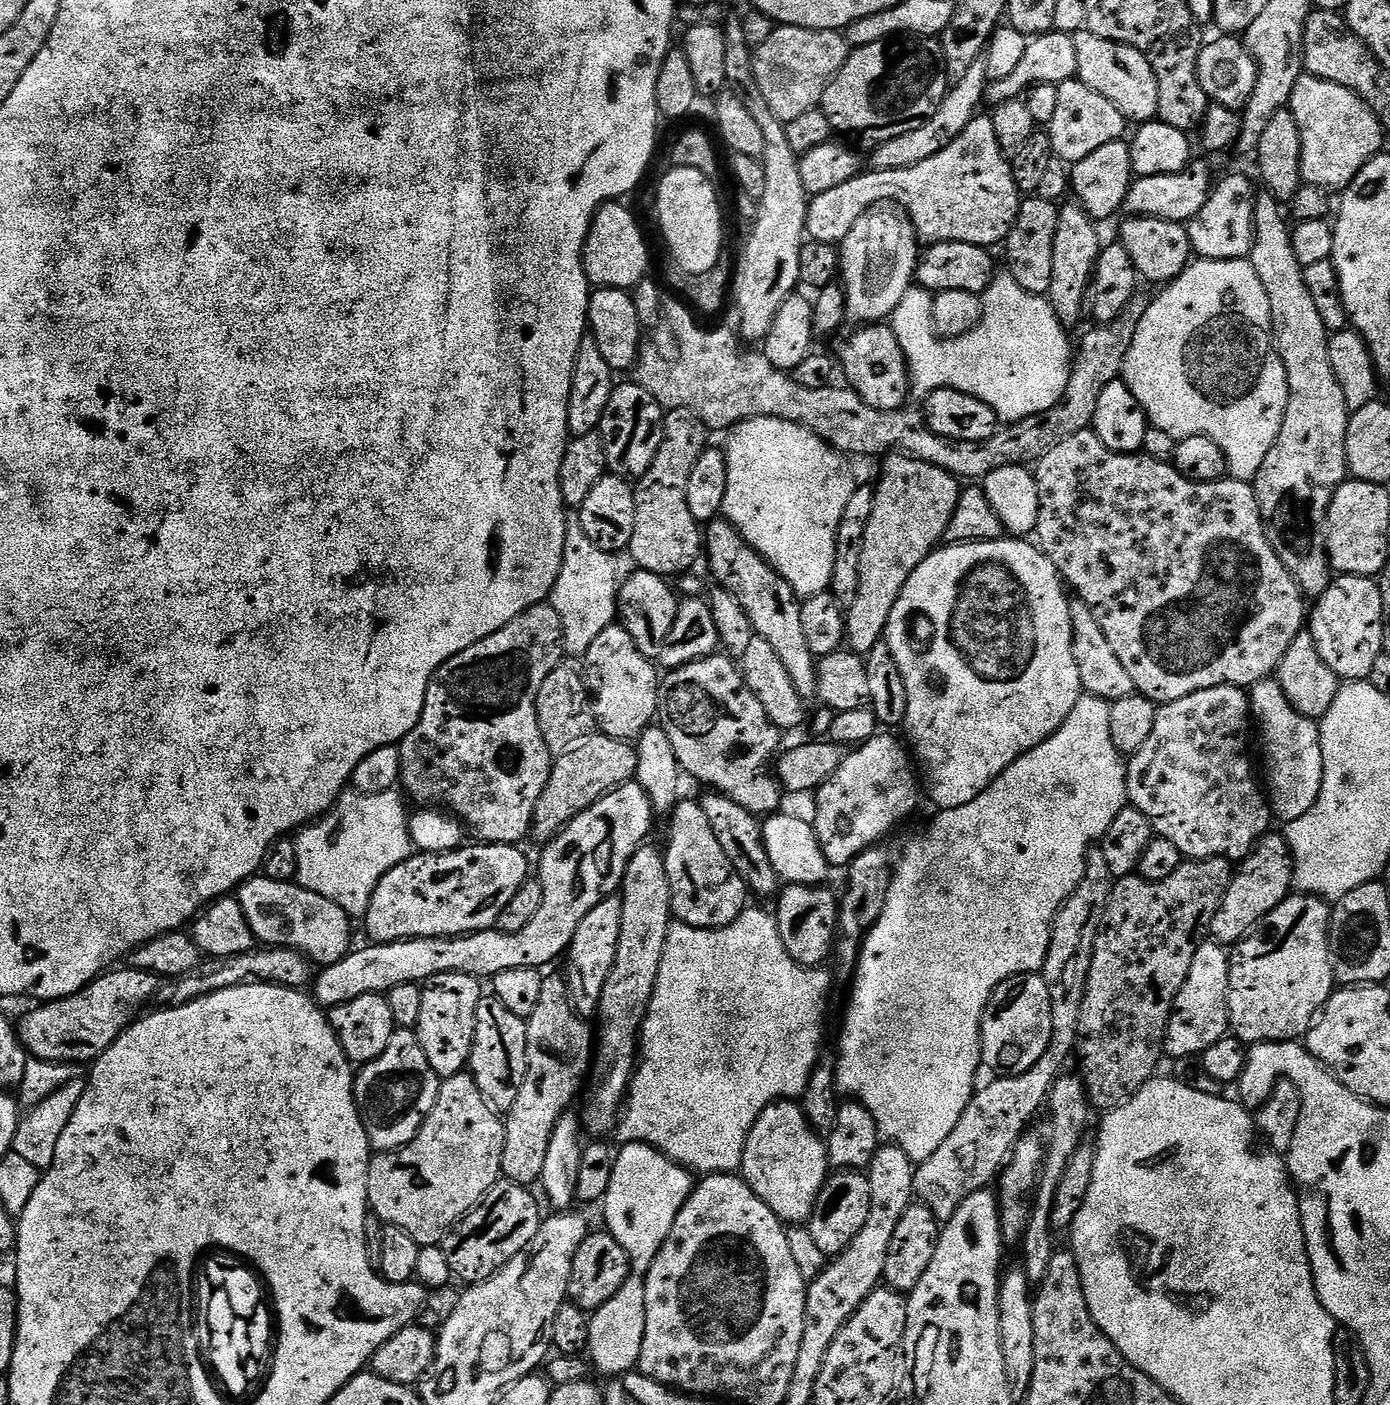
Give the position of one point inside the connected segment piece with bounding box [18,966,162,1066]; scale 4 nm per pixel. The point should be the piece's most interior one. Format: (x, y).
(81, 1027)

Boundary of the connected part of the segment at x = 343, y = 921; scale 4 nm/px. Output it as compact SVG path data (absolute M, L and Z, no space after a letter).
M257 874L240 885L238 899L242 906L242 914L246 914L246 922L250 922L250 930L261 945L293 948L295 952L304 953L316 966L327 966L338 962L343 956L348 955L353 947L353 917L349 916L346 910L342 910L338 902L330 902L330 898L322 898L322 894L314 894L314 890L306 890L291 880L274 882L274 878L266 878L262 874Z

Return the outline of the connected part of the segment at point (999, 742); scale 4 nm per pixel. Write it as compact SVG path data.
M1001 538L937 547L920 563L918 570L910 574L906 586L902 586L902 594L898 594L898 602L894 602L894 610L890 610L884 640L890 646L890 654L894 654L894 662L898 662L898 670L902 670L908 695L908 713L902 728L908 731L907 743L926 785L927 799L929 796L937 804L937 809L957 808L966 806L966 802L974 802L974 798L985 792L1019 756L1025 756L1043 740L1053 736L1064 725L1070 710L1074 710L1084 692L1082 678L1078 678L1078 662L1072 641L1072 606L1066 585L1046 553L1035 543L1028 543L1032 542L1024 538Z

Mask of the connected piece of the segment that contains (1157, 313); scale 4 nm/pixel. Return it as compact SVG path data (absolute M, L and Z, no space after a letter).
M1196 258L1178 279L1172 281L1161 292L1164 293L1157 300L1153 299L1149 303L1142 322L1138 322L1138 334L1134 334L1134 341L1130 344L1130 351L1121 372L1122 379L1134 394L1134 398L1138 398L1142 410L1149 418L1151 427L1166 430L1166 434L1170 434L1178 442L1191 436L1205 436L1218 442L1218 446L1226 454L1231 479L1255 481L1258 470L1262 470L1262 462L1266 462L1266 454L1270 454L1270 446L1274 446L1278 438L1278 430L1282 430L1282 418L1286 414L1288 405L1286 370L1282 366L1282 358L1276 349L1276 342L1272 339L1270 298L1266 298L1266 289L1262 287L1258 274L1254 274L1251 259L1201 260Z

